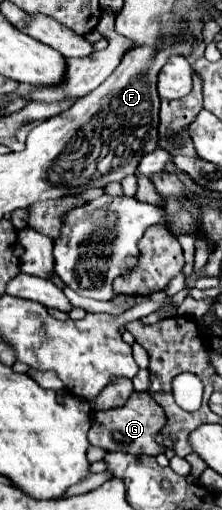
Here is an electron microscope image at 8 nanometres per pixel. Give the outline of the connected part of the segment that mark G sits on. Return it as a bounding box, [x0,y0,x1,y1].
[89,393,167,455]

